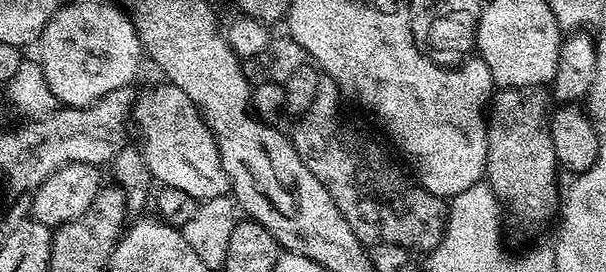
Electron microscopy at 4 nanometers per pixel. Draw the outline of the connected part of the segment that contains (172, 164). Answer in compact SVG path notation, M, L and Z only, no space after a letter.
M163 82L163 87L146 91L134 101L132 123L138 126L142 138L140 150L151 176L160 181L163 188L183 190L189 197L201 201L227 194L230 182L222 168L218 146L208 125L194 102L182 90Z

